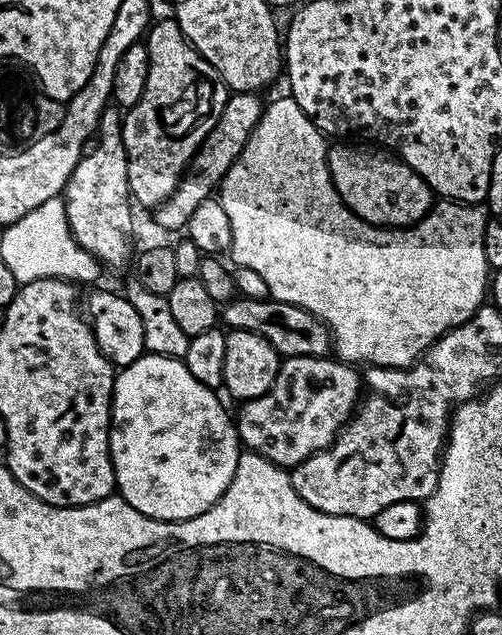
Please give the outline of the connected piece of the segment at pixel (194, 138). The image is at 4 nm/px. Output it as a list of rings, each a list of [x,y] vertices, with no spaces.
[[[176,18],[159,19],[150,26],[144,40],[149,54],[147,89],[143,89],[143,97],[124,112],[121,124],[123,145],[129,158],[129,193],[138,204],[141,202],[149,209],[156,209],[177,188],[177,182],[185,174],[193,154],[207,133],[215,129],[215,121],[219,121],[219,113],[223,113],[231,94],[217,70],[194,49],[187,37],[183,37],[183,29],[179,29]]]

